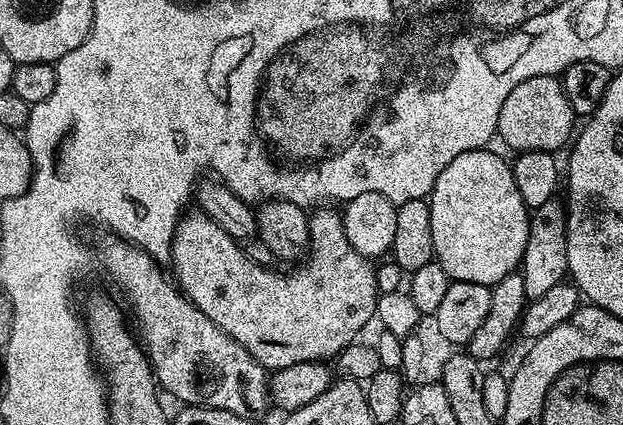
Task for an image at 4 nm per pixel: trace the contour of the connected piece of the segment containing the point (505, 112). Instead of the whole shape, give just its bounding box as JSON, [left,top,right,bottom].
[497,75,575,154]

